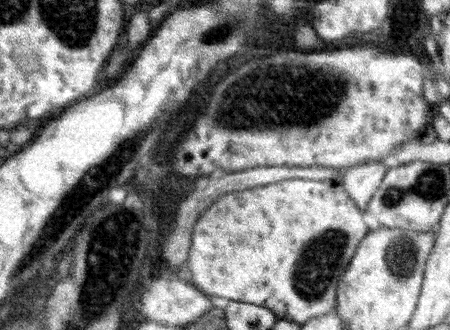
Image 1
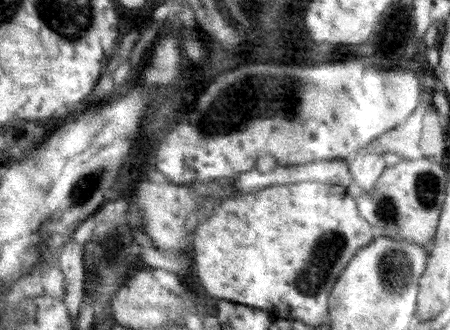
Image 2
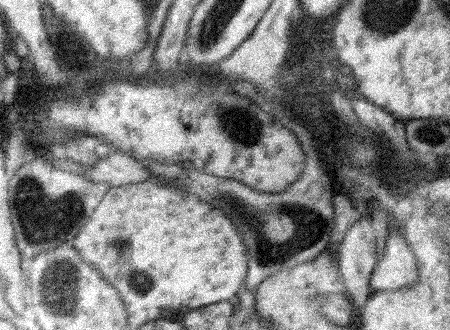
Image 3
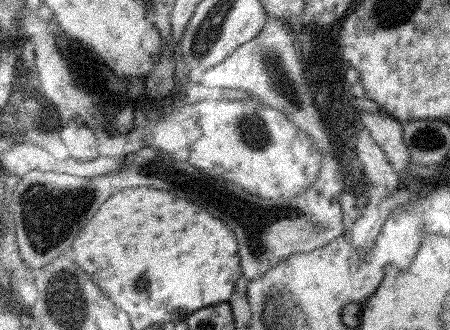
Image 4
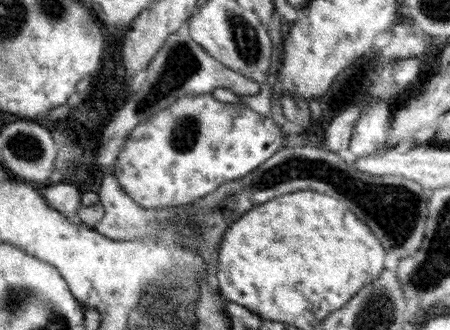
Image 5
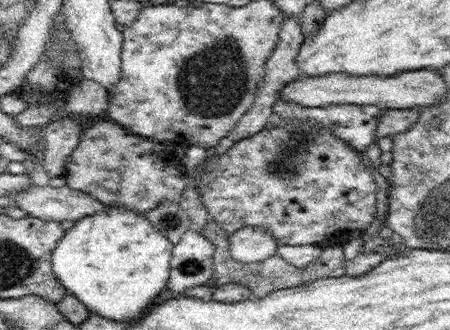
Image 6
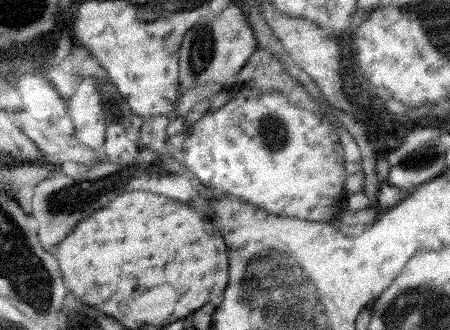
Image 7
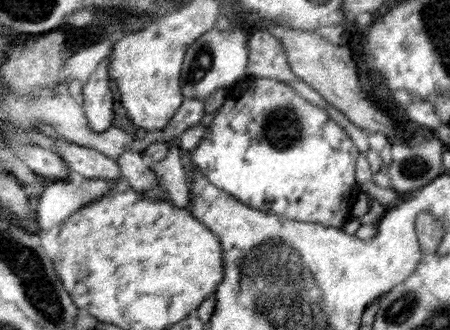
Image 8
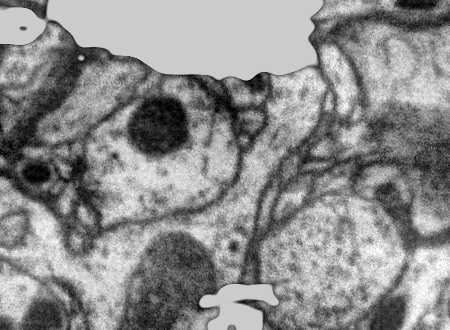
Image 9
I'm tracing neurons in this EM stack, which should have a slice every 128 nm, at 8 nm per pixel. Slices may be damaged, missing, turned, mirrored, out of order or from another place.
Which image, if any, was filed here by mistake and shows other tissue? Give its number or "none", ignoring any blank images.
6

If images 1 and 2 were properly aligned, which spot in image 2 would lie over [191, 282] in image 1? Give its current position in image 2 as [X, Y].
[191, 282]

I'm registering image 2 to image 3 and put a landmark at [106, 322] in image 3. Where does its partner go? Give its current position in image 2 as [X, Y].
[343, 322]

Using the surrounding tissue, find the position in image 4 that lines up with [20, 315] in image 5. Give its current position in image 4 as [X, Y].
[429, 315]

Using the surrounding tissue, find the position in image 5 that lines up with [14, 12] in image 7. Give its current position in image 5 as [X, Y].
[435, 12]

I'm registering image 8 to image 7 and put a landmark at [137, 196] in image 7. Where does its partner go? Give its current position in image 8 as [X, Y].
[137, 196]

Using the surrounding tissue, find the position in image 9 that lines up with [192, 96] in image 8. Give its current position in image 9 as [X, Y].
[257, 96]

